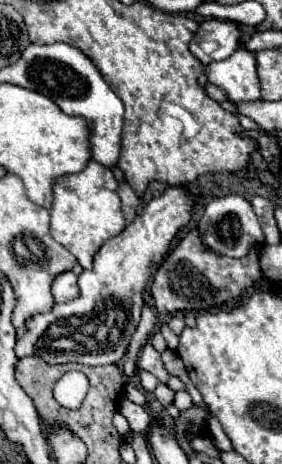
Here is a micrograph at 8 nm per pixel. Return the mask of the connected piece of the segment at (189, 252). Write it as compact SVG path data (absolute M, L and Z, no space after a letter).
M193 229L187 237L173 249L173 253L163 261L157 269L151 295L155 299L157 313L173 313L185 309L209 309L225 303L231 297L237 297L243 289L261 281L261 267L259 267L259 249L251 249L247 257L231 259L221 257L209 251L199 237L199 231Z

